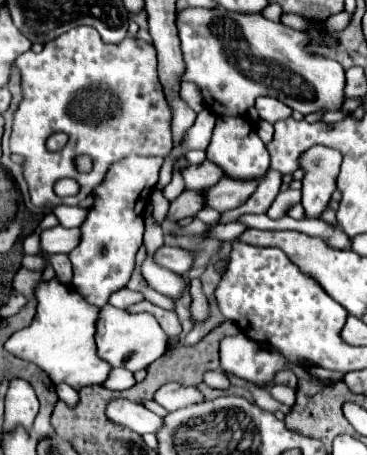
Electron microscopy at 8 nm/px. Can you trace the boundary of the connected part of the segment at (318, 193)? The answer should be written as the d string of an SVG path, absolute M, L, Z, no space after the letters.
M312 147L302 155L302 205L308 217L318 217L332 193L336 191L336 179L342 163L342 155L330 147Z

